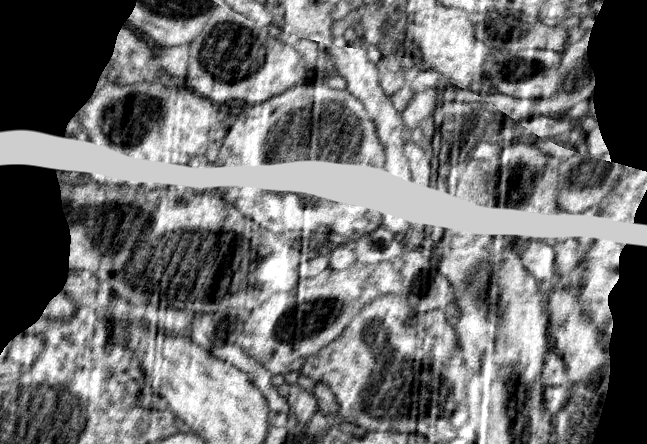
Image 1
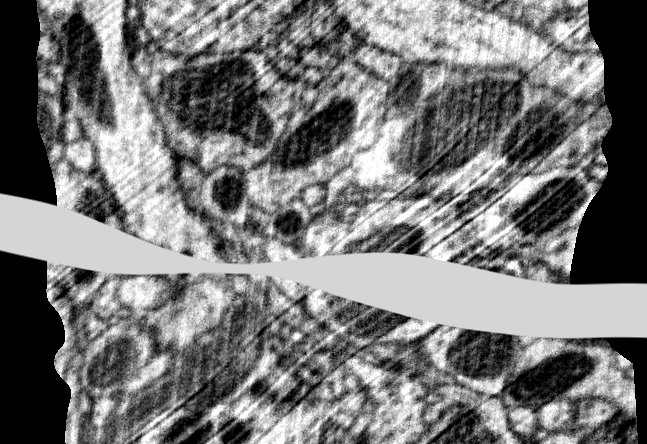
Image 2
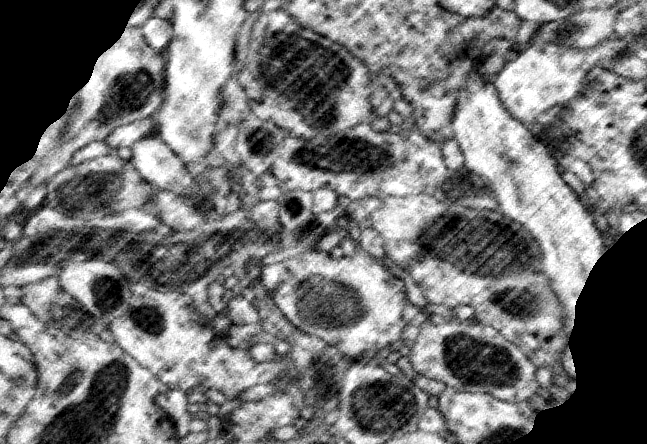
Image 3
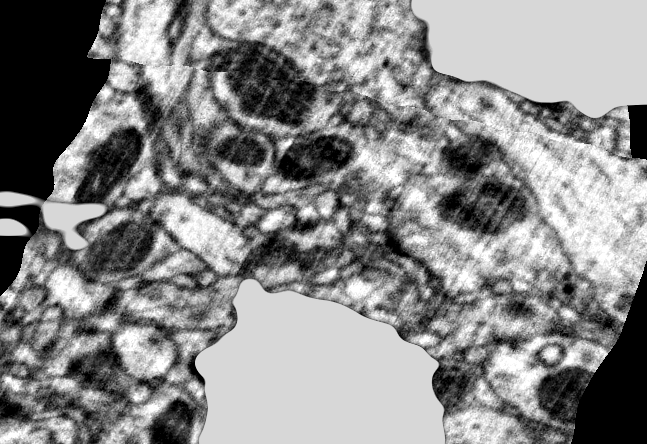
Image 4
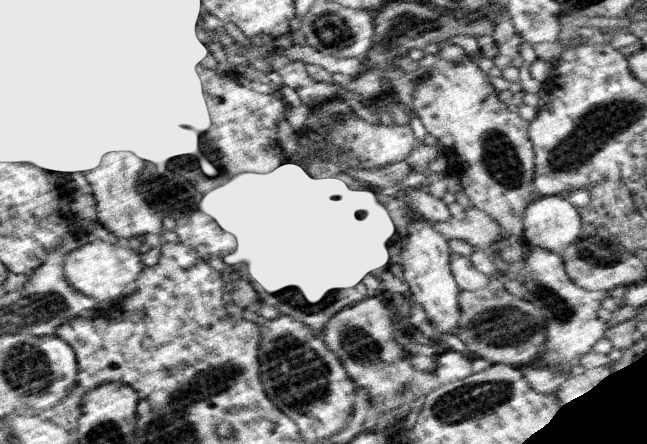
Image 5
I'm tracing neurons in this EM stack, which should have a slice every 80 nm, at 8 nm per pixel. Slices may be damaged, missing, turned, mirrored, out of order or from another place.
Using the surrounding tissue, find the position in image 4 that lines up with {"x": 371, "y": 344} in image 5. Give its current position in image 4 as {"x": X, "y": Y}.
{"x": 226, "y": 153}

